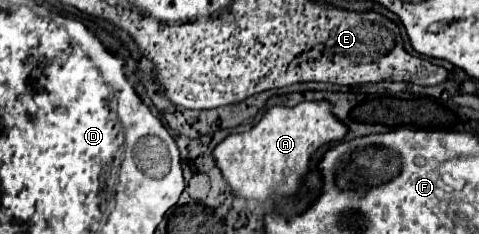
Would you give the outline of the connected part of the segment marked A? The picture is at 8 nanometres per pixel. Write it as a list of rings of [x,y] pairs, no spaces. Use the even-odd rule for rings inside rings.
[[[302,101],[294,107],[274,105],[266,109],[260,123],[256,123],[250,131],[226,135],[218,143],[220,149],[214,147],[212,155],[234,197],[244,199],[266,195],[280,201],[284,197],[294,197],[298,187],[302,187],[310,155],[328,143],[342,141],[346,135],[348,127],[334,115],[328,101]],[[282,173],[284,183],[280,183]]]

